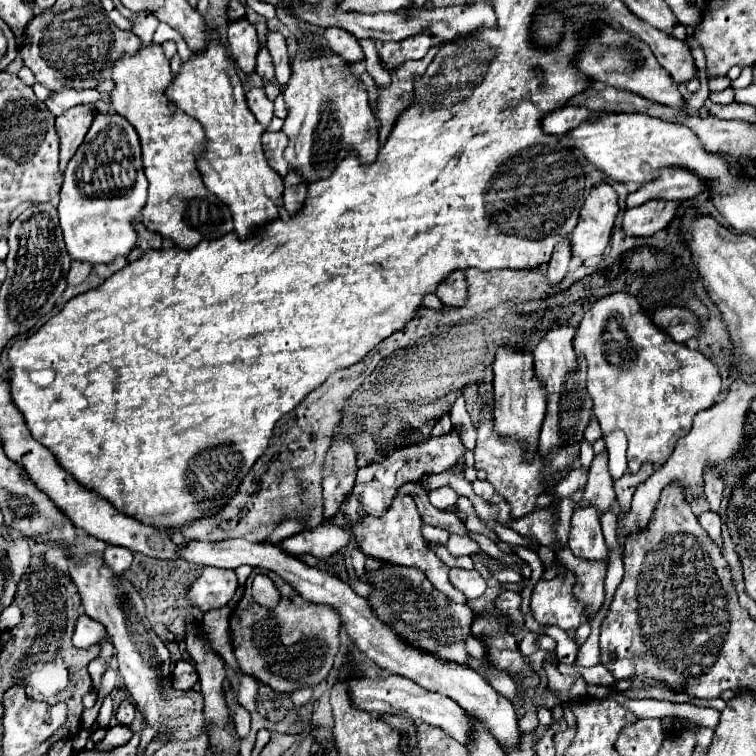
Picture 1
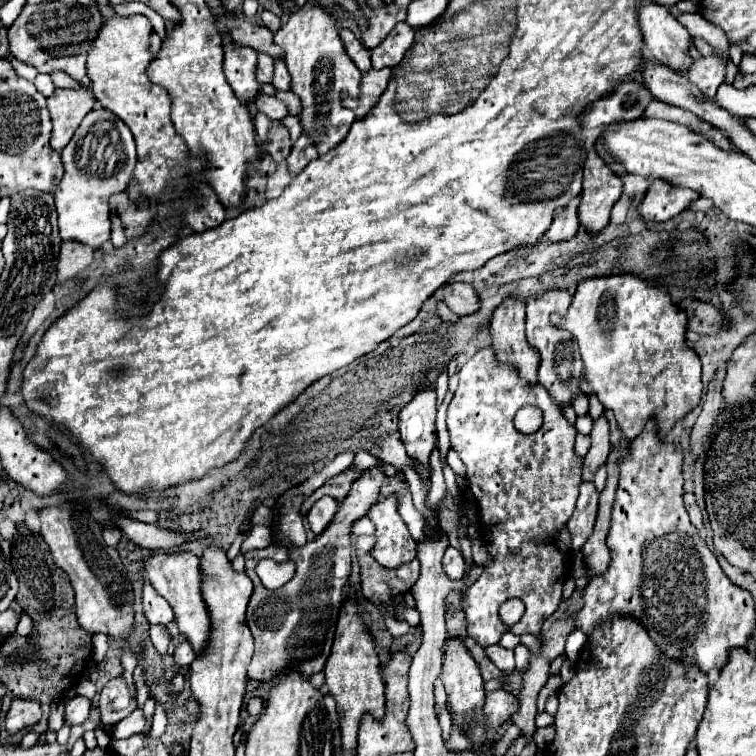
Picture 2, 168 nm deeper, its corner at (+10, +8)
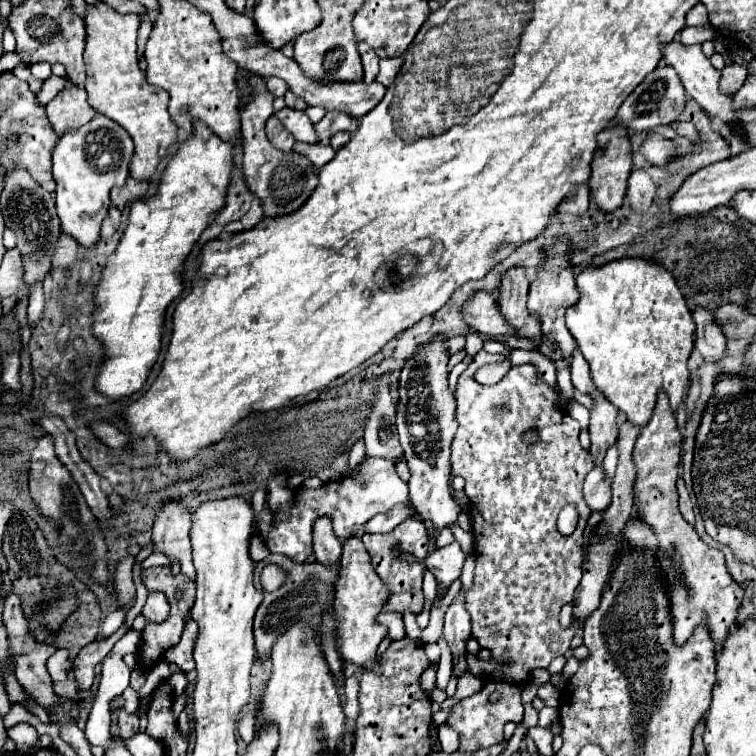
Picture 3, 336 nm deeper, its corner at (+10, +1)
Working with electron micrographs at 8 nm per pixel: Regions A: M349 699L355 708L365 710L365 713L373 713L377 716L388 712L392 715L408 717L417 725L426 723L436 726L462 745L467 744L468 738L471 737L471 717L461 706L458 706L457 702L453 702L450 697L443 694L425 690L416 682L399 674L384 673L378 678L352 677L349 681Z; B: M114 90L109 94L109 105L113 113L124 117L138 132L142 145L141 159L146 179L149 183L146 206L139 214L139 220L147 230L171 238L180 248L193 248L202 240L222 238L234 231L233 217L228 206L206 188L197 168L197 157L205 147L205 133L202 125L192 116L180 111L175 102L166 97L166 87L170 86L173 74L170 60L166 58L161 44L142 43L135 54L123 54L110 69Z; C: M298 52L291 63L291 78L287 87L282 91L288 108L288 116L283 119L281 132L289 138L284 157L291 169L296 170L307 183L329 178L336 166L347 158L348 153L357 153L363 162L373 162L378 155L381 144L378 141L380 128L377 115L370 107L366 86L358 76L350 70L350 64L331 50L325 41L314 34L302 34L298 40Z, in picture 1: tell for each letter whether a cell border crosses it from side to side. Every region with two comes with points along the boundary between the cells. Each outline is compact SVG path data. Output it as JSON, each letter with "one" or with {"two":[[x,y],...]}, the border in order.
{"A":"one","B":"one","C":"one"}

